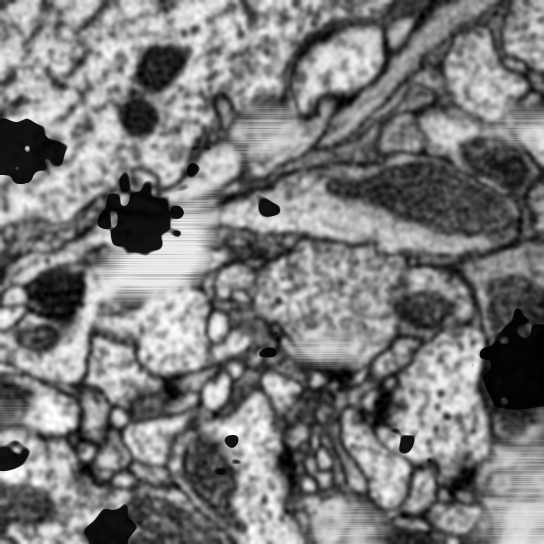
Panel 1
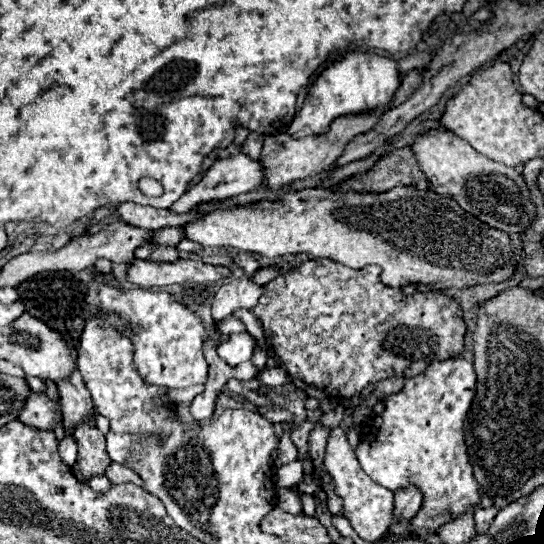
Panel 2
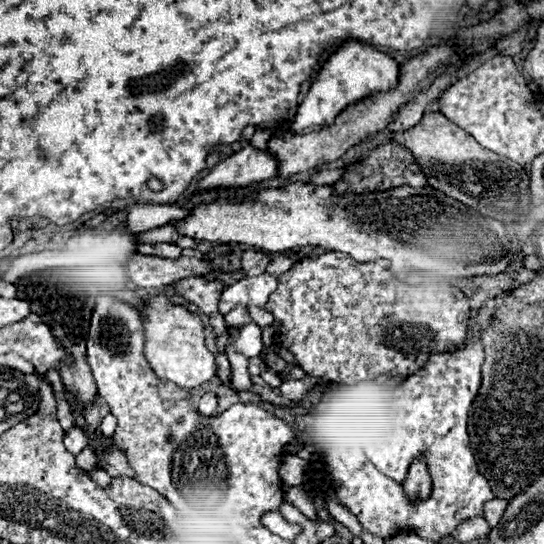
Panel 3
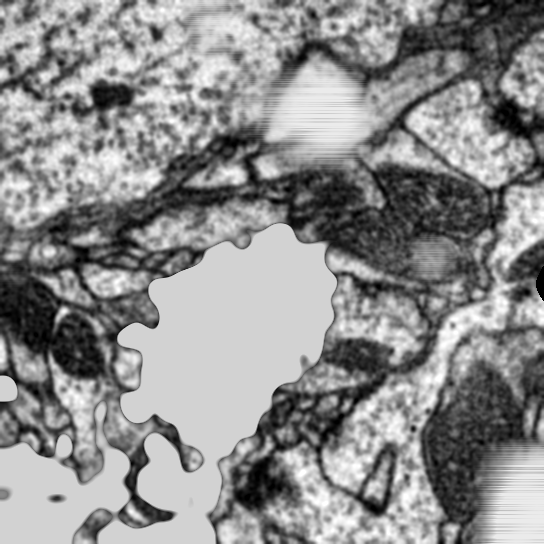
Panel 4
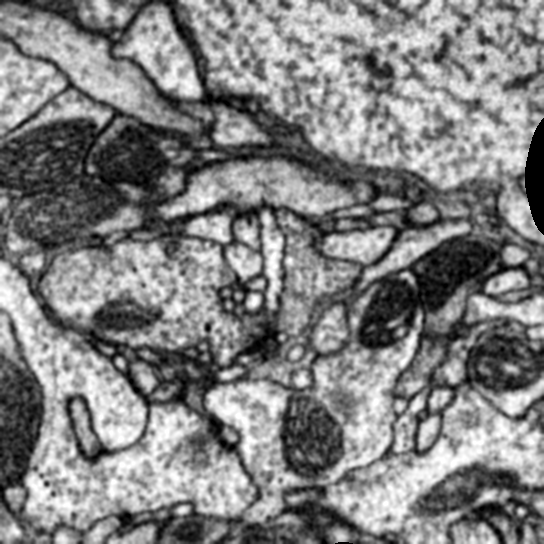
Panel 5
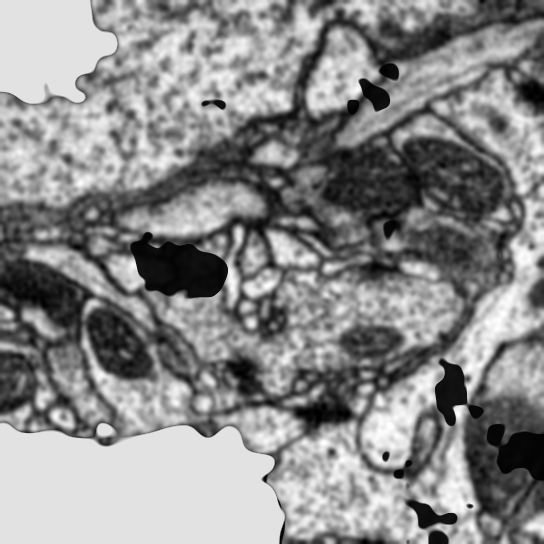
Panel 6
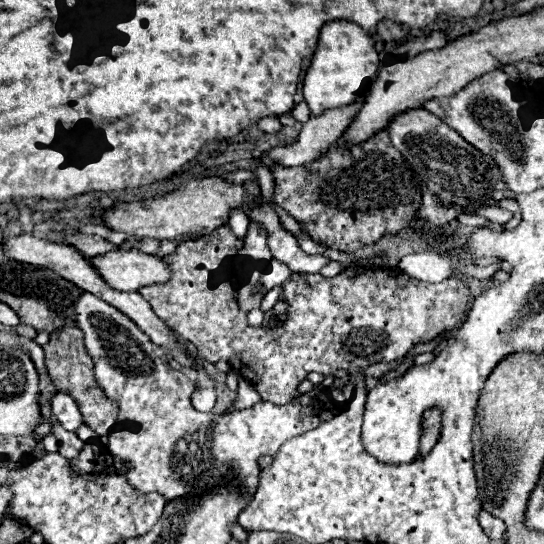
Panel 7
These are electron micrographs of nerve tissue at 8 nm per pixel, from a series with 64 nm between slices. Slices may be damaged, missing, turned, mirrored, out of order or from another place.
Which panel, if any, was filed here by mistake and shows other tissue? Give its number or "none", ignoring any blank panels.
none

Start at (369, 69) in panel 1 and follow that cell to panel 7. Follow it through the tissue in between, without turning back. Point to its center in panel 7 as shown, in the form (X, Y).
(346, 63)

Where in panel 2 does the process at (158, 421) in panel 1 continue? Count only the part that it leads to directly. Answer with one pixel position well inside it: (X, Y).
(117, 445)

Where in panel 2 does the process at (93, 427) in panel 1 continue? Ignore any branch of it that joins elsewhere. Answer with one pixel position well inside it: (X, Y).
(76, 401)

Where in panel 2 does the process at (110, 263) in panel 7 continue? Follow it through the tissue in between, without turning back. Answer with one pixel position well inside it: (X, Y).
(143, 274)

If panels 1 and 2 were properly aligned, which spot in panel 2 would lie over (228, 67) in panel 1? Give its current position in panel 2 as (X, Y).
(243, 84)

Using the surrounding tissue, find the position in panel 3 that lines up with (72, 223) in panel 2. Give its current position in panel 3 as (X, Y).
(77, 221)

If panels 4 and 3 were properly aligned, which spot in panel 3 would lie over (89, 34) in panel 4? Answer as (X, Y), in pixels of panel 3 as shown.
(121, 24)

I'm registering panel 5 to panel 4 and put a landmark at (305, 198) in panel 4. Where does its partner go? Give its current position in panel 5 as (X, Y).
(164, 160)

